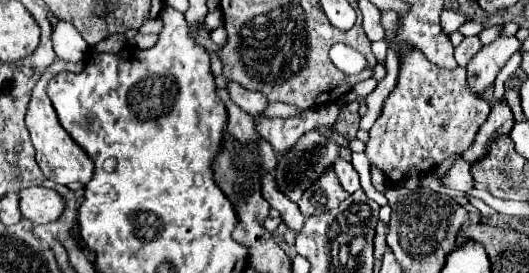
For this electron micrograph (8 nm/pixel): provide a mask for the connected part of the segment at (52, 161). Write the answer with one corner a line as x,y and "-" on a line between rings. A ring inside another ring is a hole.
55,60
45,72
43,76
39,78
39,82
35,84
33,88
33,94
31,94
31,102
27,106
27,116
25,116
25,122
27,122
27,128
31,132
31,140
33,140
33,146
35,146
35,152
37,152
37,164
41,168
41,172
45,174
45,178
57,182
57,184
71,184
71,182
81,182
81,184
87,184
91,178
93,178
93,162
91,158
87,158
87,154
75,144
75,140
65,132
65,128
59,124
57,120
57,114
45,94
45,88
47,88
47,82
51,80
51,76
55,76
57,72
65,70
65,68
77,68
77,72
81,72
85,68
85,62
63,62
63,60

